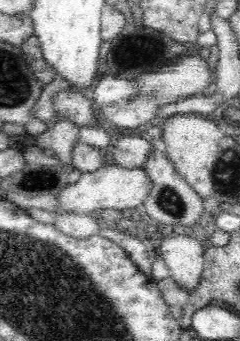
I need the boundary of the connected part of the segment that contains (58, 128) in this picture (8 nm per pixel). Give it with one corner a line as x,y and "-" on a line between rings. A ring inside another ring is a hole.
55,118
38,137
34,138
34,144
42,149
52,149
55,157
63,164
72,165
72,150
74,144
80,142
79,128
67,118

